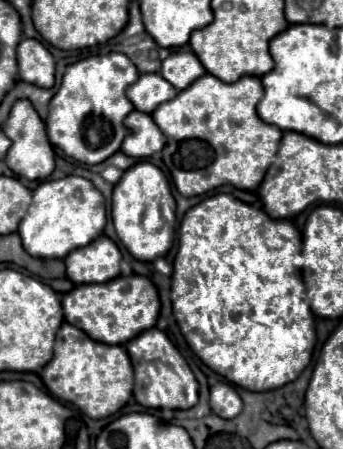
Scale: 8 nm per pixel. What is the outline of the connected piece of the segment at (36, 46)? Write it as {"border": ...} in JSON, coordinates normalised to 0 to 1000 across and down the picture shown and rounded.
{"border":[[[67,85],[50,102],[55,174],[114,196],[155,196],[160,138],[143,111],[102,85]]]}

